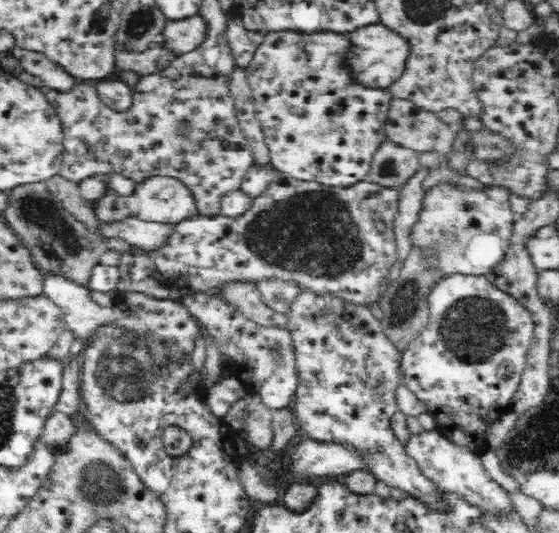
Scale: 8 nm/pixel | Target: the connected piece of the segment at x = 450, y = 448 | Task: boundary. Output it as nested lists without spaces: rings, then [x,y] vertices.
[[[439,430],[424,431],[412,435],[405,444],[407,454],[417,461],[421,472],[431,479],[440,490],[461,493],[469,503],[479,505],[483,511],[510,511],[515,509],[509,493],[494,481],[483,468],[482,462],[467,445],[455,443],[448,436],[440,434]]]

